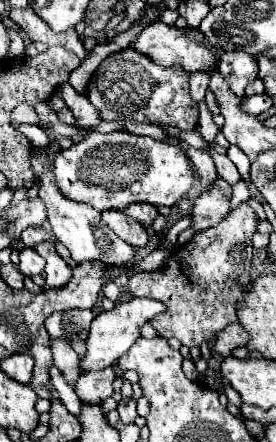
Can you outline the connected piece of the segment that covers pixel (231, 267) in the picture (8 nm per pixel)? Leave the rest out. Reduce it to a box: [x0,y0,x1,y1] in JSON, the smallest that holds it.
[128,203,256,349]

